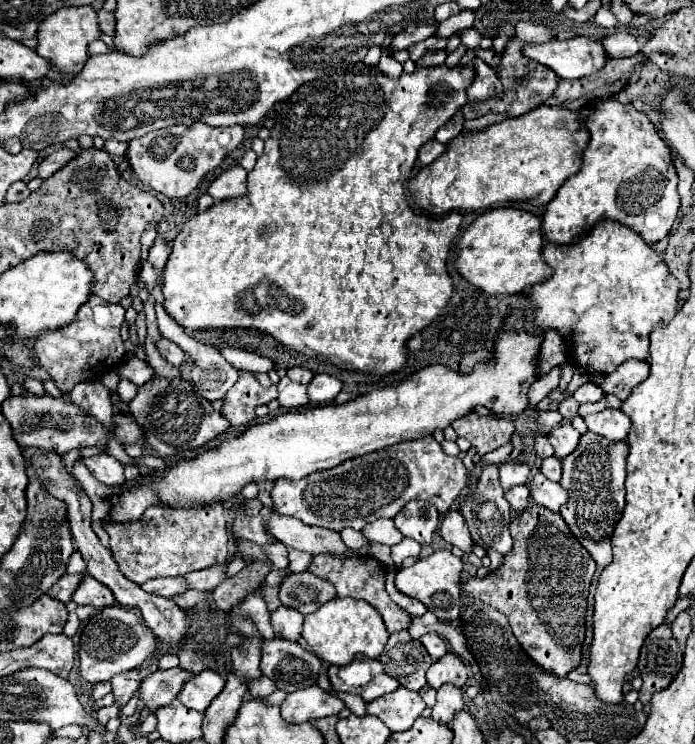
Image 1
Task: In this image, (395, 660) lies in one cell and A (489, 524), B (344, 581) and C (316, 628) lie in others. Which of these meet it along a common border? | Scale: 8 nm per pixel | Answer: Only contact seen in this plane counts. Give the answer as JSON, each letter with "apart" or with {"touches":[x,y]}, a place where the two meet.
{"A":"apart","B":{"touches":[397,631]},"C":{"touches":[383,647]}}

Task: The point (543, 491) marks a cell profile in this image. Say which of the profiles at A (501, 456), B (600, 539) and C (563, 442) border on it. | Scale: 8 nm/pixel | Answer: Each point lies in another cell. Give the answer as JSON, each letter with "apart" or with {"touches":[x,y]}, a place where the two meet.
{"A":"apart","B":{"touches":[567,494]},"C":"apart"}

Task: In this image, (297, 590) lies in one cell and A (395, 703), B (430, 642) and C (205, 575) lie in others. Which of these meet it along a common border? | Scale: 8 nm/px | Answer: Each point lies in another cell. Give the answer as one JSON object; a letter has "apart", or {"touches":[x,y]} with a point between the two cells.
{"A":"apart","B":"apart","C":"apart"}

